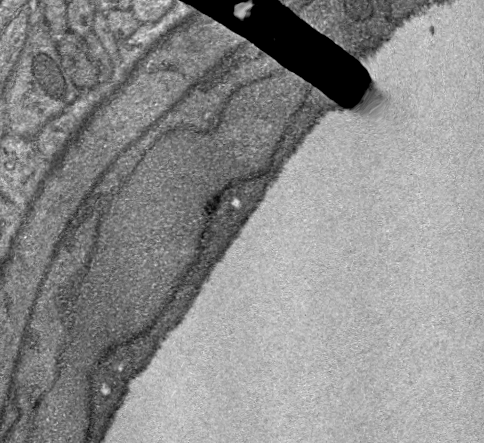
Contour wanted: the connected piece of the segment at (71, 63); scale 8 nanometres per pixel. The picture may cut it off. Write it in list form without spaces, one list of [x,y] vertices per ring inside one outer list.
[[[68,32],[60,36],[58,49],[73,83],[80,89],[91,89],[99,82],[99,69],[88,54],[84,36],[87,34]]]

